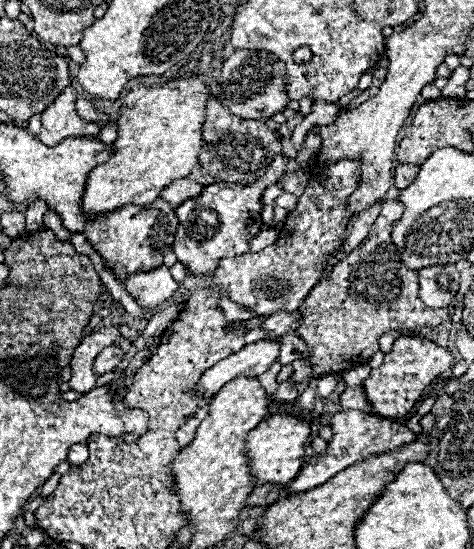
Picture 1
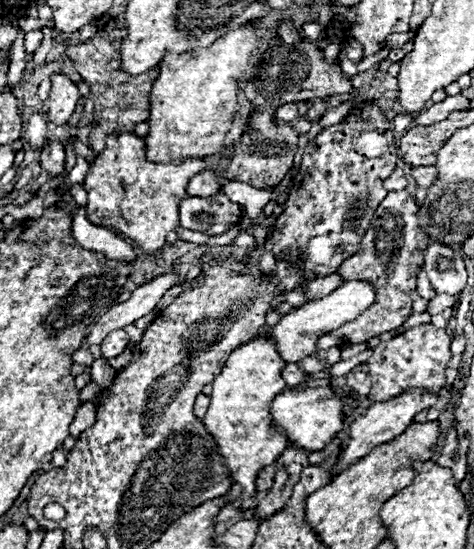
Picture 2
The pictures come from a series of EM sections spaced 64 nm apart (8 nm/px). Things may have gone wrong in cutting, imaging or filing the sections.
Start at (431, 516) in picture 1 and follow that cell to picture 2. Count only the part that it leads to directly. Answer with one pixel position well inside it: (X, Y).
(427, 519)

